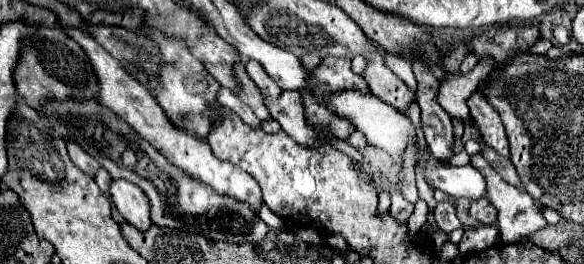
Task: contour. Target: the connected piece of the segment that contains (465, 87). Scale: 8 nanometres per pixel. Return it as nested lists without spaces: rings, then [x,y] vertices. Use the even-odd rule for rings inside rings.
[[[480,61],[468,75],[454,75],[446,77],[438,89],[438,103],[444,107],[446,113],[450,113],[456,119],[468,119],[468,107],[466,99],[476,91],[482,77],[490,73],[490,65],[486,61]]]

